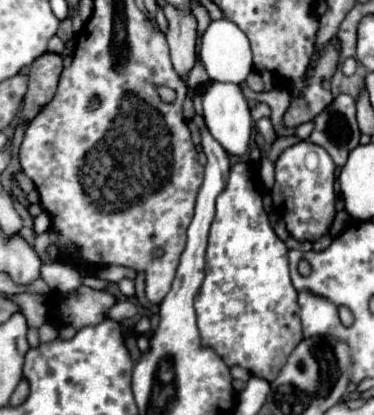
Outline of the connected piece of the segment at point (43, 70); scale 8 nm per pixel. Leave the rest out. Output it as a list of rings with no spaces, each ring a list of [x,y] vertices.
[[[45,52],[37,60],[33,60],[29,68],[29,84],[27,94],[23,98],[23,110],[21,110],[21,122],[31,122],[45,104],[55,96],[57,84],[63,70],[63,58],[59,54]]]

